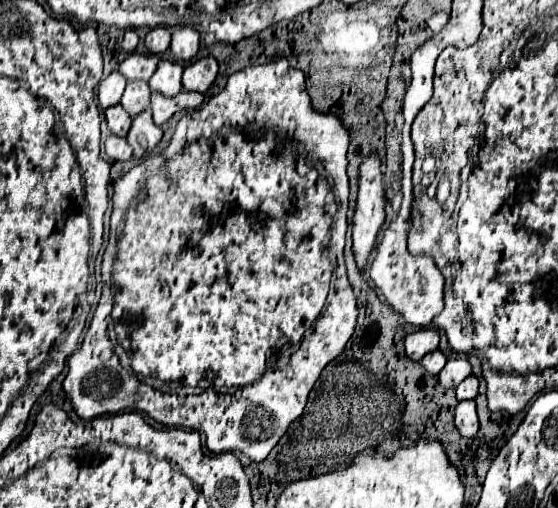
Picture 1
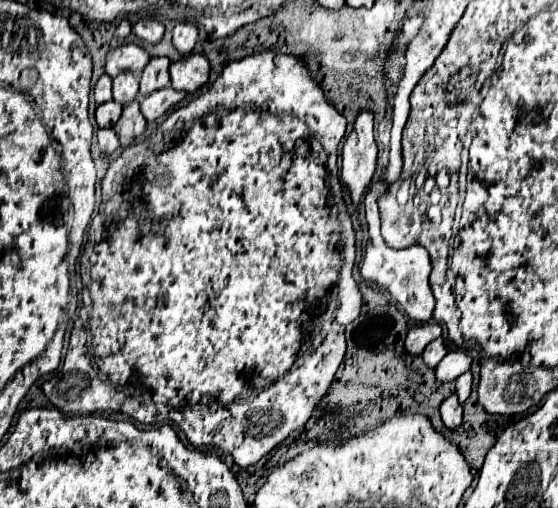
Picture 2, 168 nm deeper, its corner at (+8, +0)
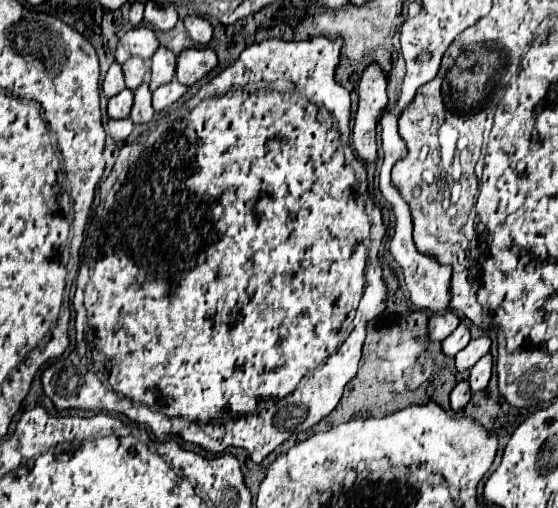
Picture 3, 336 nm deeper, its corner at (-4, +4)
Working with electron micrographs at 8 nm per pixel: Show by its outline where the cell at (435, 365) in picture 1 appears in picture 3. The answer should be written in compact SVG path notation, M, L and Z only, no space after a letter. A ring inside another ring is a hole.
M460 324L444 342L442 342L442 350L446 356L456 356L468 342L470 342L470 328L466 324Z

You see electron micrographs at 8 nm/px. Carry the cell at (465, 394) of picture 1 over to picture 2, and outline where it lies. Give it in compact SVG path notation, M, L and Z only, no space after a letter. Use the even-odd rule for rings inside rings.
M464 372L462 376L458 376L456 380L456 396L460 400L460 404L464 404L470 396L470 390L472 390L472 374L470 372Z

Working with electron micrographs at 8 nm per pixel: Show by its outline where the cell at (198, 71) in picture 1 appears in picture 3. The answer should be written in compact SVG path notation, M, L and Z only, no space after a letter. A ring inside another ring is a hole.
M188 48L178 56L176 78L178 82L192 86L204 78L218 64L214 50L210 48Z

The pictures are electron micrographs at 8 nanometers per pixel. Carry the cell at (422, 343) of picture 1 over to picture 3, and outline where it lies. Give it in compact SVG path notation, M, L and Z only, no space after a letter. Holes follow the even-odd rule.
M448 310L448 312L440 312L440 314L434 314L430 318L430 324L428 324L428 334L432 340L438 340L442 342L446 336L450 336L456 326L460 324L460 318L456 312Z

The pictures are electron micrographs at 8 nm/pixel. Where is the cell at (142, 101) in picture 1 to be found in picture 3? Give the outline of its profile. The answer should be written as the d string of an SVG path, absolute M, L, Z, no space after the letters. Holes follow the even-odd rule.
M128 58L128 62L122 64L122 70L124 70L124 78L126 78L126 88L136 90L146 76L148 64L142 58Z

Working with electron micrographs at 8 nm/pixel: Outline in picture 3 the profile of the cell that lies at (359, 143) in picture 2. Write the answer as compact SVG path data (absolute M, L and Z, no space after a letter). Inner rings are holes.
M372 62L360 76L358 86L358 110L352 128L352 146L364 162L378 158L376 154L376 124L388 104L386 98L386 74Z

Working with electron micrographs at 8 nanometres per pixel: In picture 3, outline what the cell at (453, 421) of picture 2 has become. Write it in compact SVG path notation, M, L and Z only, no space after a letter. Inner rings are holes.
M462 380L462 382L458 382L458 384L454 386L454 390L452 390L452 394L450 394L450 408L452 408L454 412L460 412L460 410L468 404L470 398L472 398L470 386L468 386L466 380Z

